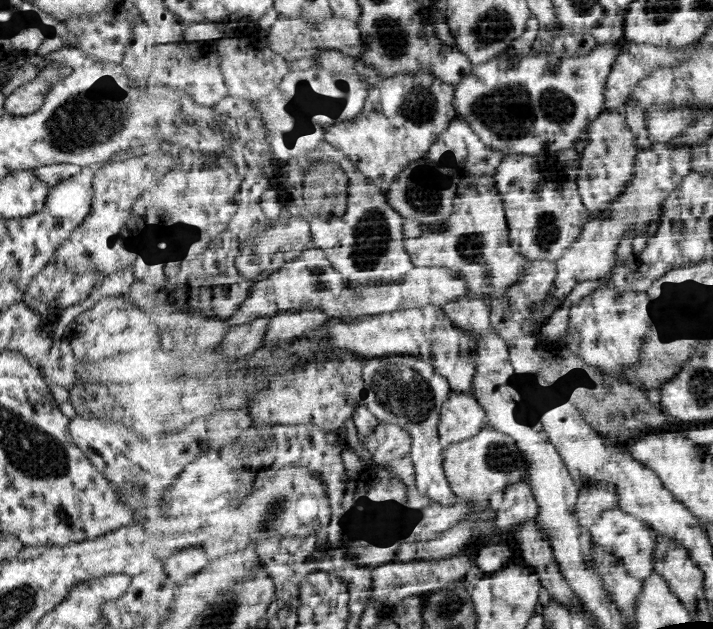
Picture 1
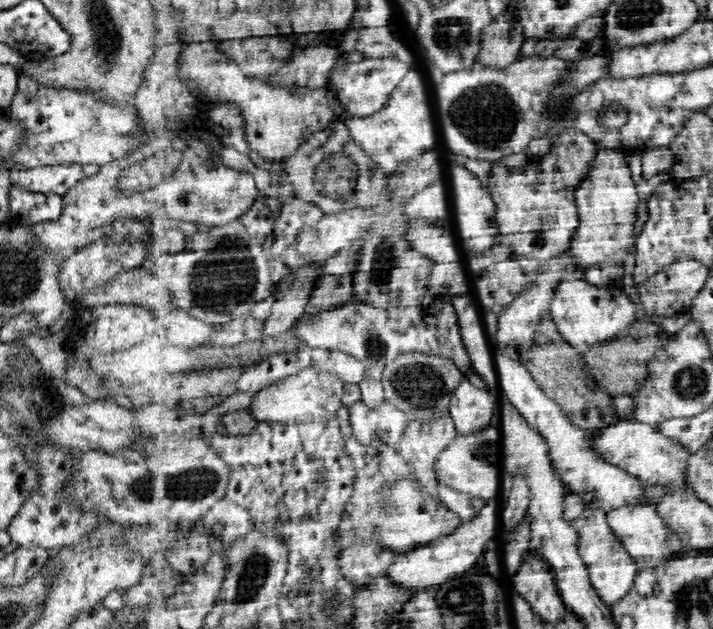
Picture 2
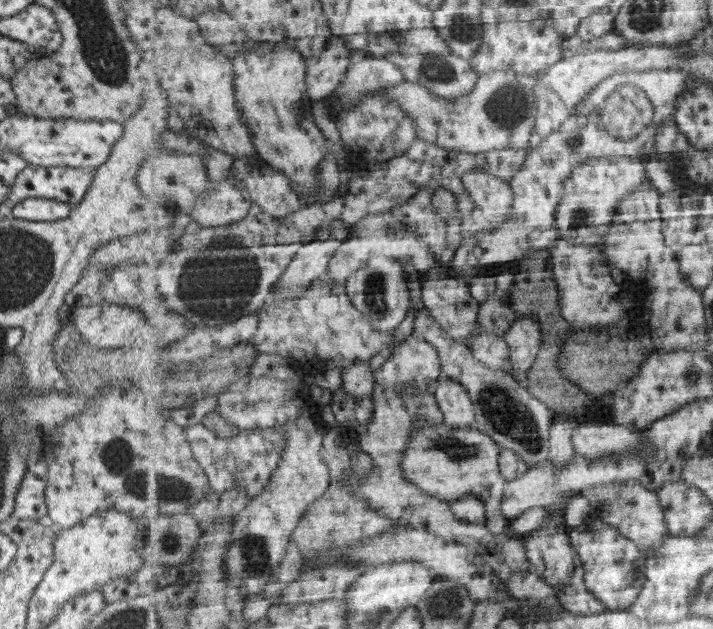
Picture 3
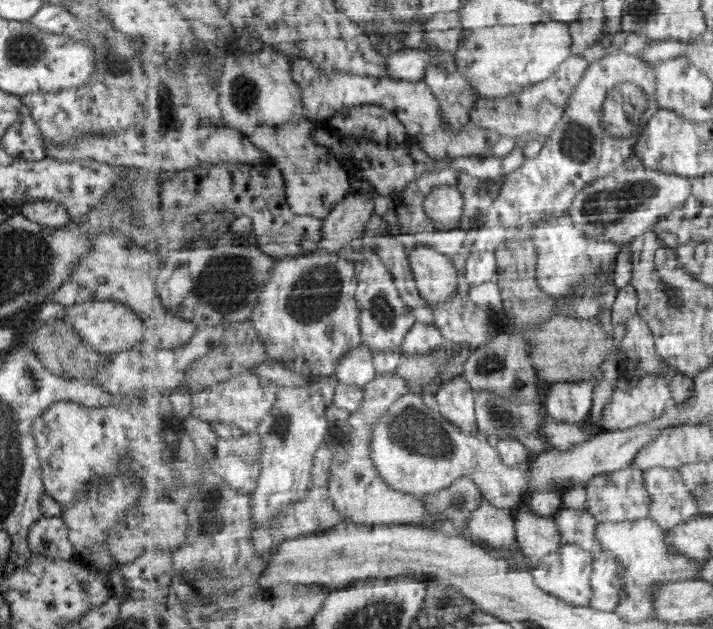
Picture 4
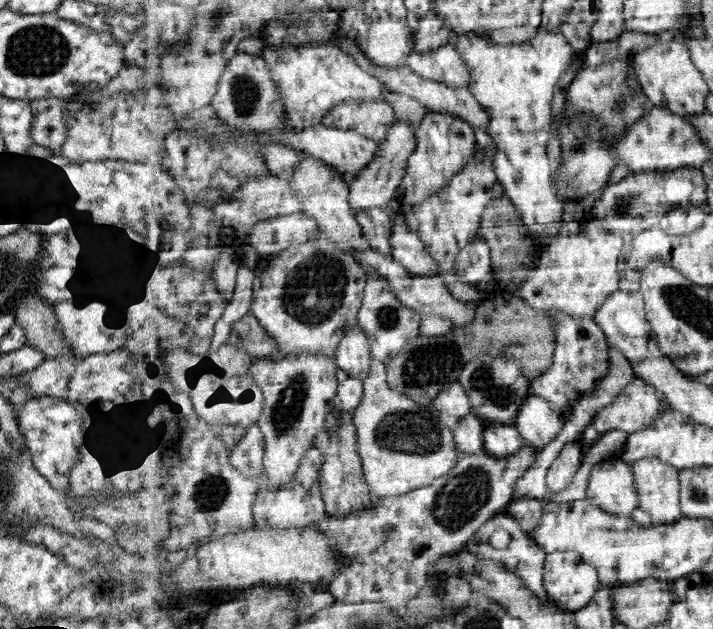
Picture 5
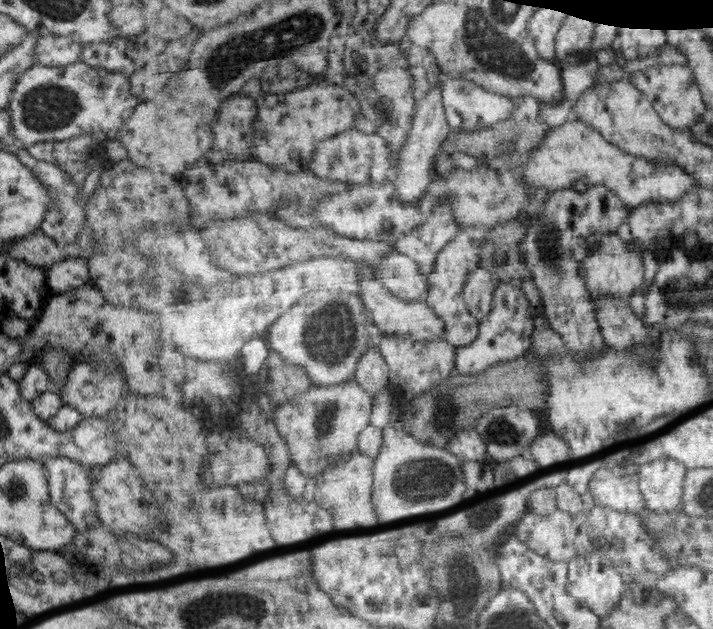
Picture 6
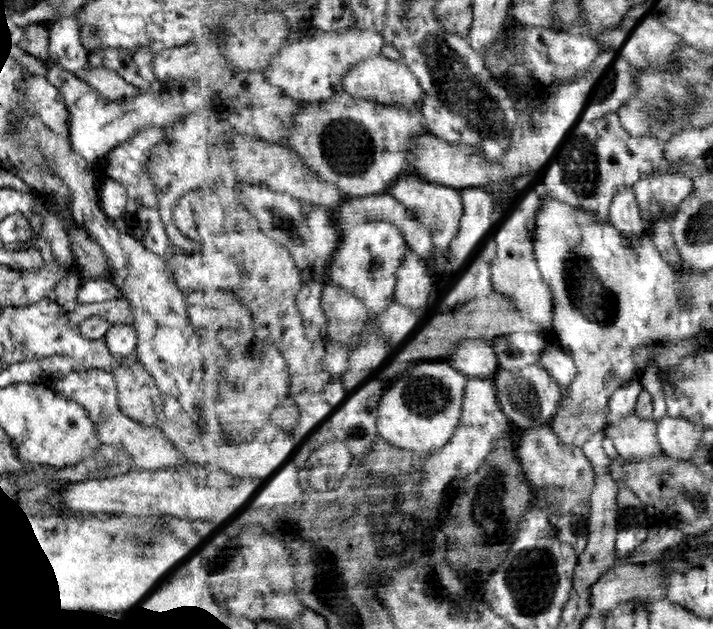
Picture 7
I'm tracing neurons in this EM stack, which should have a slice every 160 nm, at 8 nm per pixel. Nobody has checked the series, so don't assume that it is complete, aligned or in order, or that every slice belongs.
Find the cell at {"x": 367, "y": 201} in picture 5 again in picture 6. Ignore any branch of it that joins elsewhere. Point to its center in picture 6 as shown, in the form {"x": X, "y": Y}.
{"x": 431, "y": 127}

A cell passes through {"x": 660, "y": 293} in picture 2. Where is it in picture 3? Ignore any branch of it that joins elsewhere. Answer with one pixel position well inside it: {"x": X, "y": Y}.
{"x": 699, "y": 263}

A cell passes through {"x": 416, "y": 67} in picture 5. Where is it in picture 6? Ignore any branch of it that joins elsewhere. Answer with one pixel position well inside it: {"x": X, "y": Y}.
{"x": 469, "y": 107}

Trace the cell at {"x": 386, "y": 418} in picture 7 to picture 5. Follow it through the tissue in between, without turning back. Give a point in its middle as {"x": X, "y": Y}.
{"x": 404, "y": 447}

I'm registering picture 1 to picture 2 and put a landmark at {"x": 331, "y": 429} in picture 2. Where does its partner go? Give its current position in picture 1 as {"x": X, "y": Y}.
{"x": 318, "y": 432}

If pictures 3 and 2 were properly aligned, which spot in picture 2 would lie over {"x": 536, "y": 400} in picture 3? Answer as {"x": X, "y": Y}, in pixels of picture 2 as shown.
{"x": 525, "y": 402}

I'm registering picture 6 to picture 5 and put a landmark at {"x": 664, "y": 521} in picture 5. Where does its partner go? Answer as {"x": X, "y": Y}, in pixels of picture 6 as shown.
{"x": 683, "y": 524}

